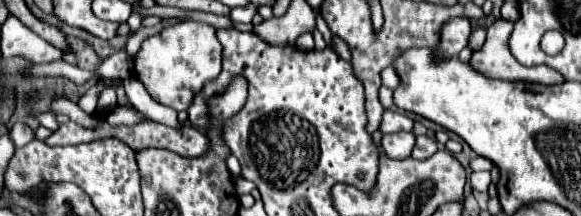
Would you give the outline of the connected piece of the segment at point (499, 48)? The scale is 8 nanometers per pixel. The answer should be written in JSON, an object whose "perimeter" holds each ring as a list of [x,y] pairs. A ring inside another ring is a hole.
{"perimeter":[[[497,19],[487,29],[487,39],[481,49],[477,49],[471,55],[471,65],[479,69],[481,73],[487,73],[487,77],[499,77],[507,81],[531,81],[541,85],[559,85],[565,81],[565,77],[547,67],[539,65],[533,69],[525,69],[509,51],[509,37],[513,33],[513,23]]]}

